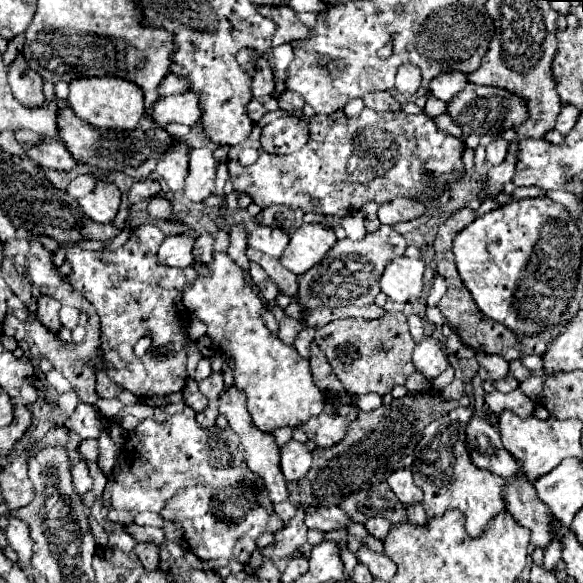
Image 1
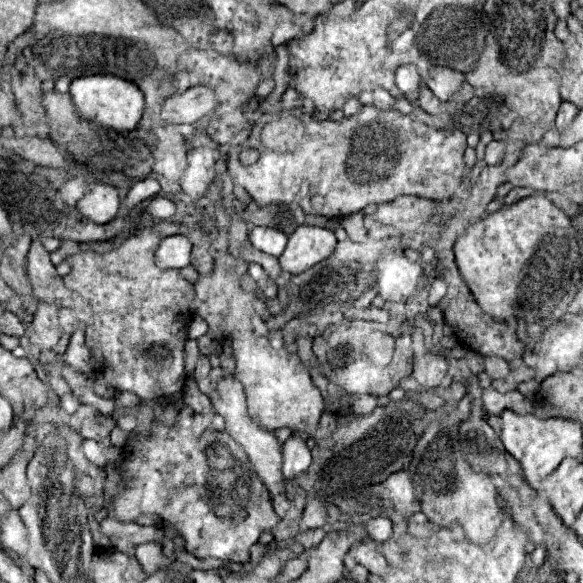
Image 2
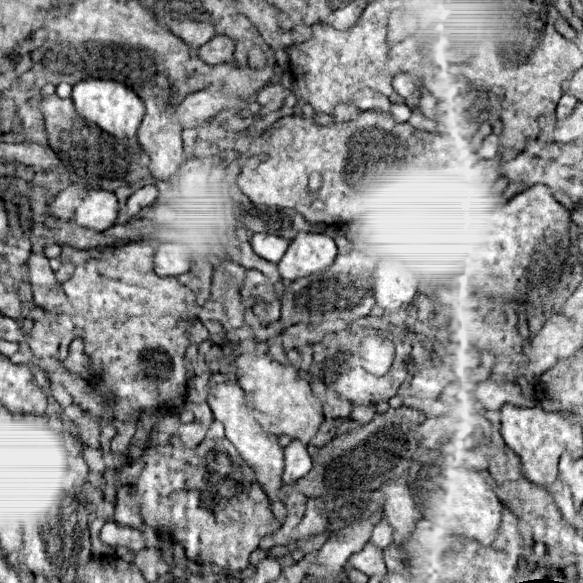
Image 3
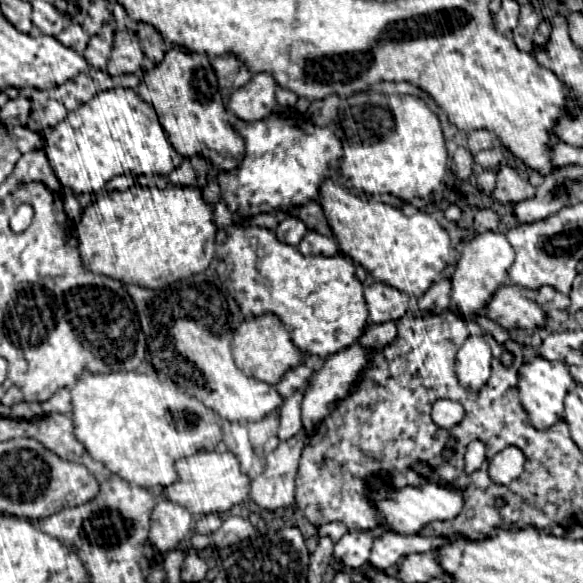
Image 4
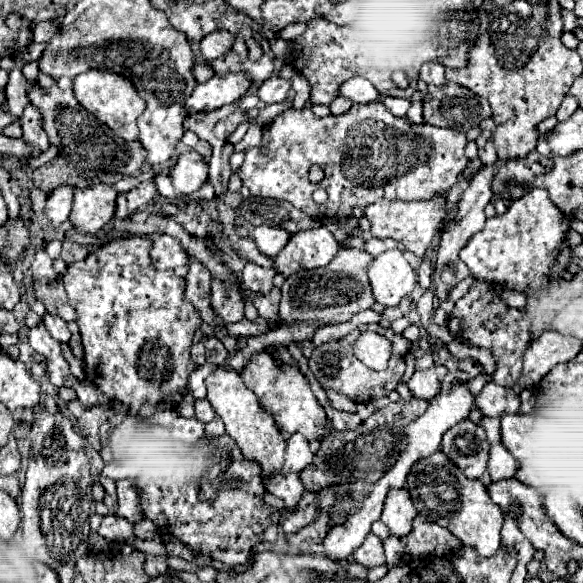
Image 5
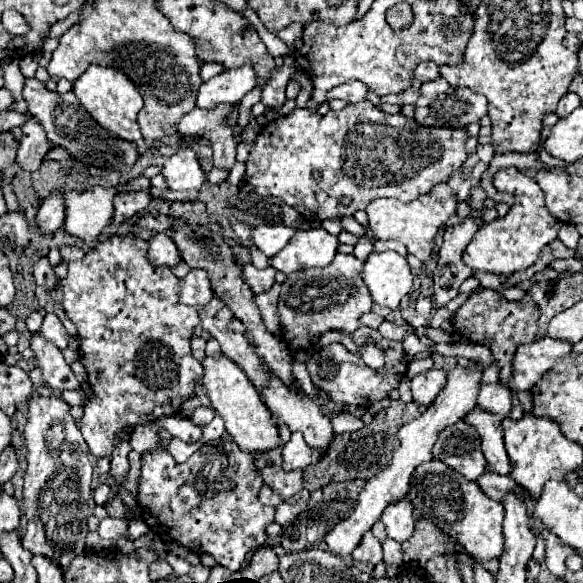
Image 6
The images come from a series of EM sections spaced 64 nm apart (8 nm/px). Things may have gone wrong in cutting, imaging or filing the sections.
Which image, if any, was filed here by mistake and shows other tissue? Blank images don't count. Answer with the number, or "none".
4

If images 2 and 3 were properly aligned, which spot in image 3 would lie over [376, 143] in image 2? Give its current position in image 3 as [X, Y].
[376, 149]

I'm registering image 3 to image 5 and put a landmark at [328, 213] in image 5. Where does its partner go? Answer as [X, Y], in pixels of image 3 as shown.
[328, 219]

